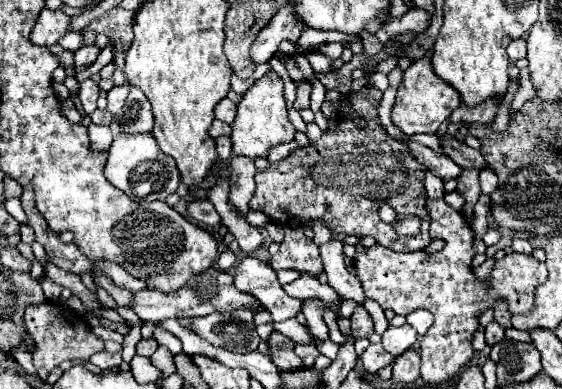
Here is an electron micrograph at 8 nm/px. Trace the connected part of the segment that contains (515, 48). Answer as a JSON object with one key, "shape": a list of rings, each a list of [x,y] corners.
{"shape":[[[524,38],[512,40],[510,46],[508,46],[508,56],[510,56],[510,60],[526,58],[526,40],[524,40]]]}

